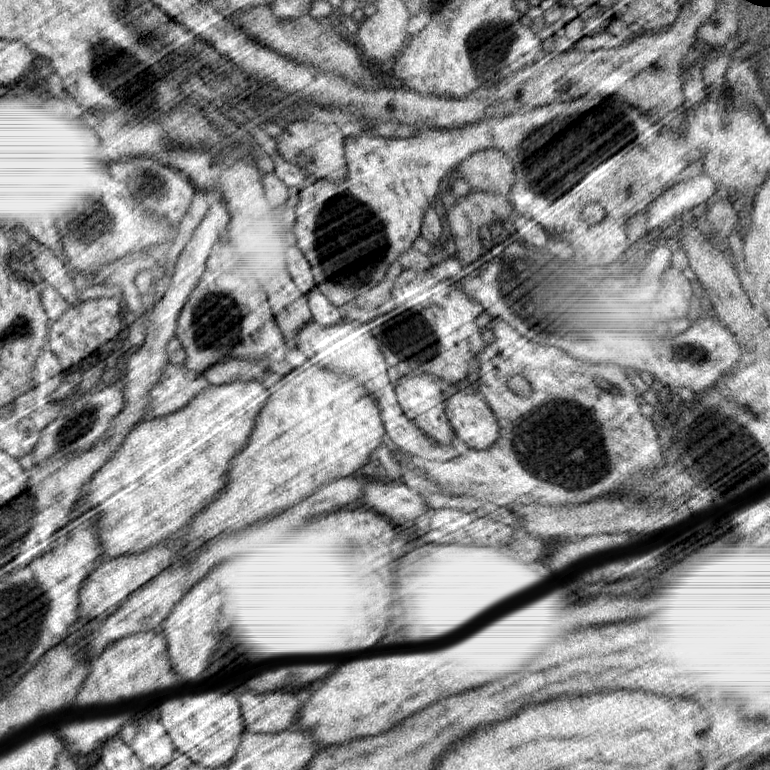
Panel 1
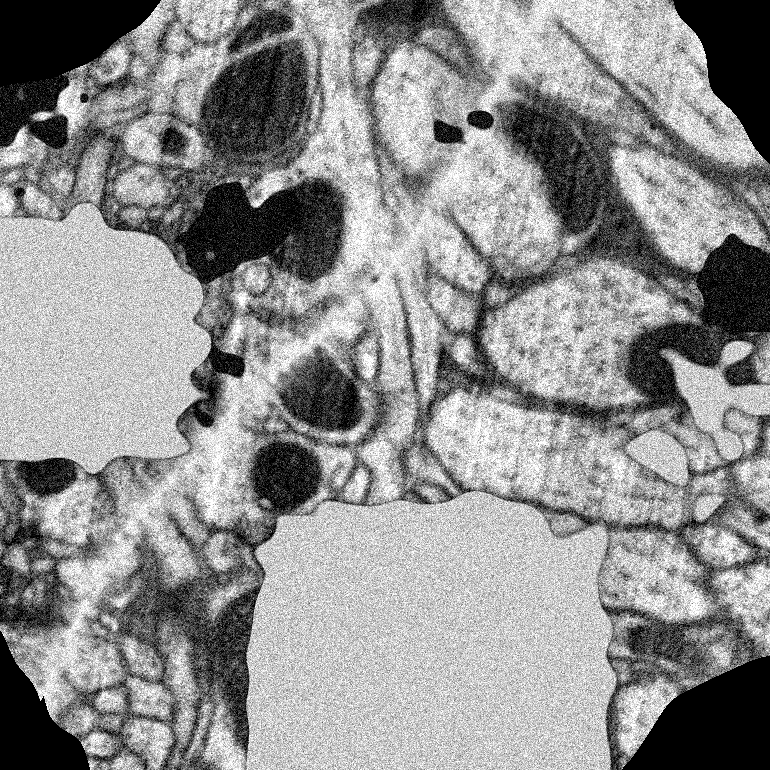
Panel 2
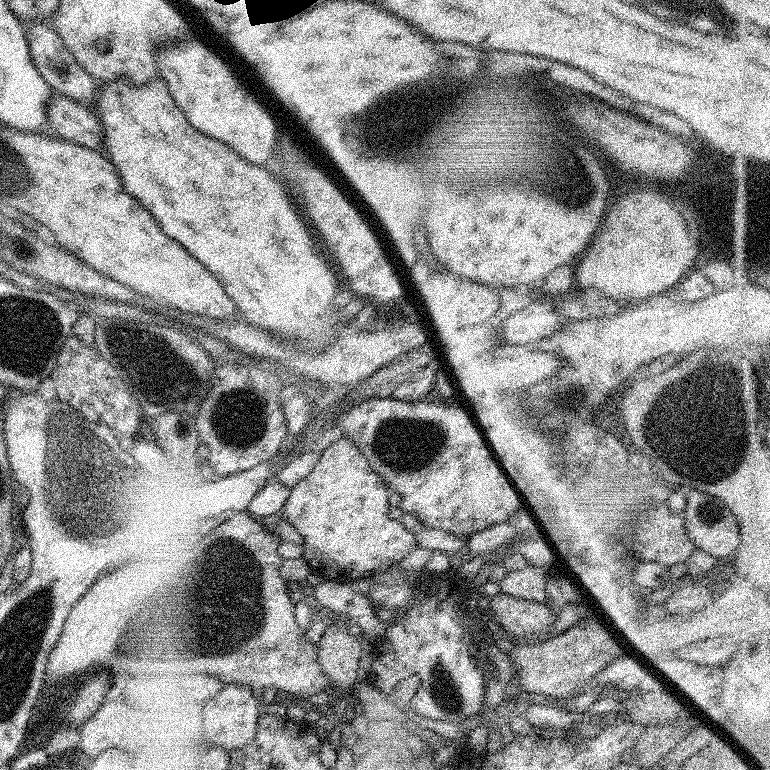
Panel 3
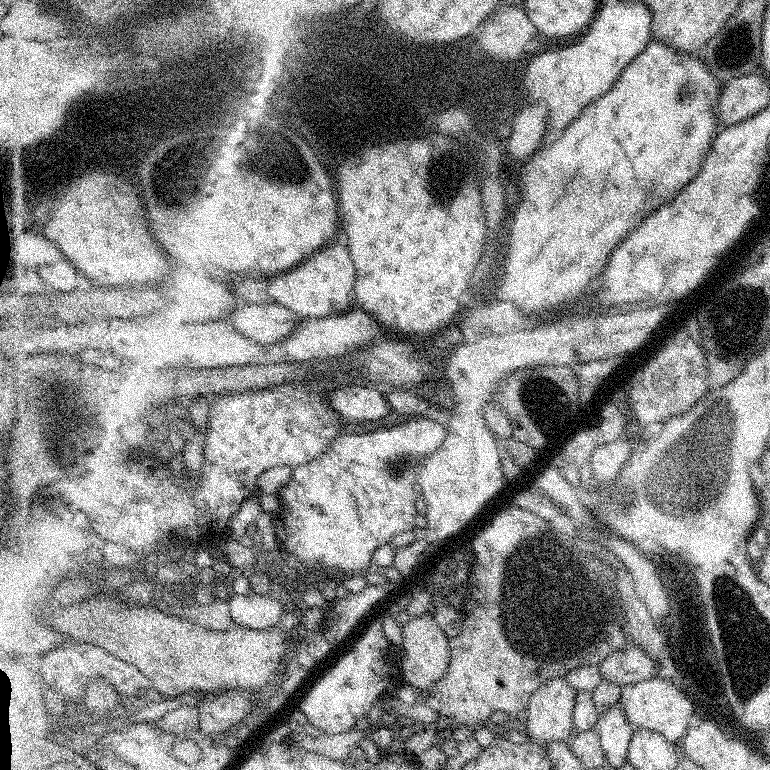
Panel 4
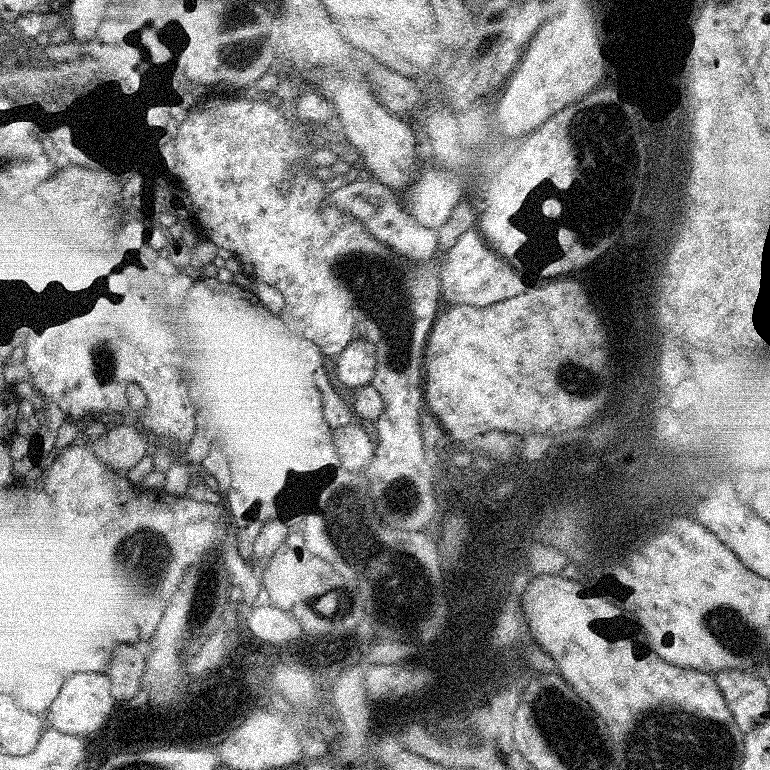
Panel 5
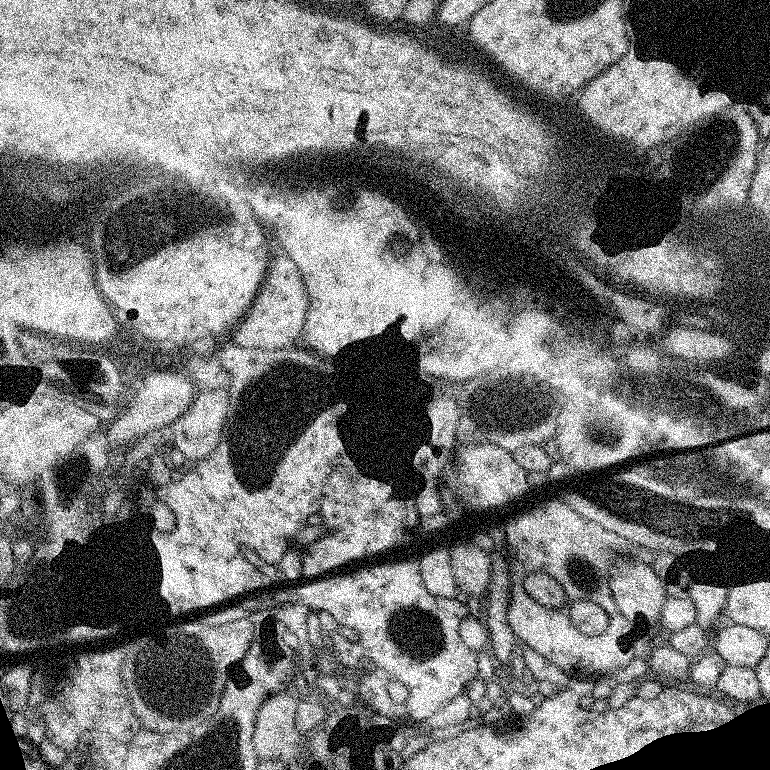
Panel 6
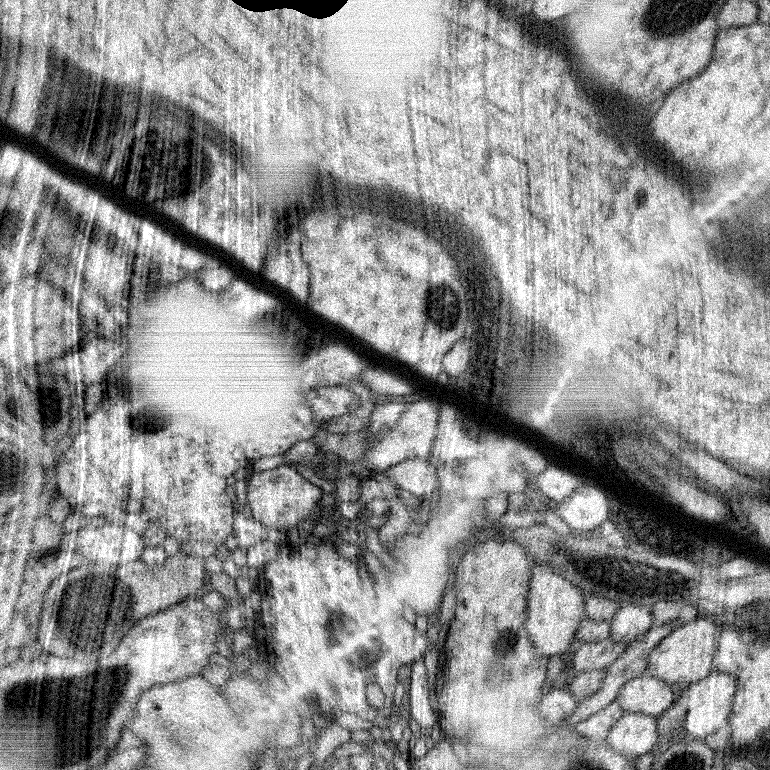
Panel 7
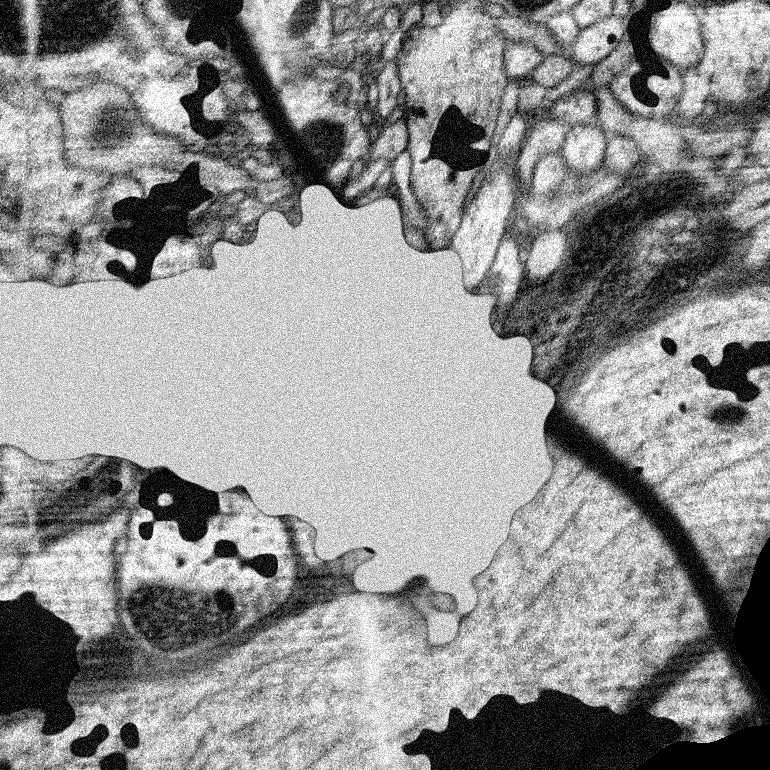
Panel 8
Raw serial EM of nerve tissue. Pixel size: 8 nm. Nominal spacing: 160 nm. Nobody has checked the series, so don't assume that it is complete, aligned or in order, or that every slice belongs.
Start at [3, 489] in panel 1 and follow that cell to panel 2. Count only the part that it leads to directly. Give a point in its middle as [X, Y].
[647, 711]

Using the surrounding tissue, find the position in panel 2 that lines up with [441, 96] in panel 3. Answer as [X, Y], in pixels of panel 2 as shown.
[645, 198]

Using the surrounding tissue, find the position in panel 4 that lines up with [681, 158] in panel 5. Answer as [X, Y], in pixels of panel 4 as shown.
[214, 82]

